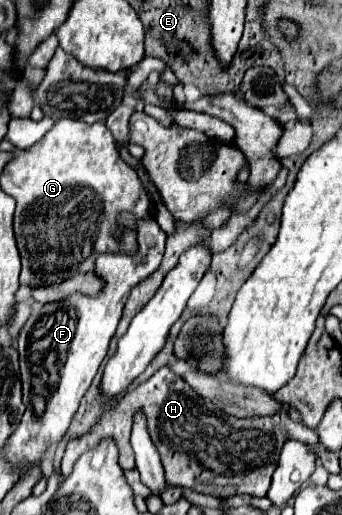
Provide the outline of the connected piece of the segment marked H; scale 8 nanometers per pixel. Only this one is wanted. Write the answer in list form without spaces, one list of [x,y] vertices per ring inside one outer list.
[[[167,366],[157,370],[147,382],[143,382],[141,386],[137,386],[135,390],[127,392],[111,410],[103,412],[101,418],[95,422],[95,426],[79,436],[73,438],[63,454],[61,460],[61,474],[67,476],[75,464],[75,460],[87,450],[93,448],[99,440],[103,438],[115,438],[119,444],[119,464],[123,470],[133,470],[135,468],[135,456],[129,444],[129,436],[131,436],[131,426],[133,426],[133,416],[137,412],[143,412],[145,420],[147,420],[147,430],[151,436],[151,442],[155,444],[155,448],[161,454],[161,462],[165,468],[165,482],[171,486],[181,486],[181,488],[189,488],[201,494],[211,494],[211,496],[235,496],[235,494],[251,494],[251,496],[265,496],[267,488],[271,484],[271,474],[277,468],[279,462],[279,454],[281,448],[287,440],[299,440],[303,444],[307,444],[309,448],[313,448],[313,452],[317,452],[319,448],[319,438],[313,430],[309,430],[305,424],[301,422],[293,422],[287,412],[277,412],[275,416],[259,416],[259,418],[235,418],[225,414],[223,410],[219,410],[217,416],[217,406],[207,402],[207,400],[199,400],[197,392],[185,384],[181,380],[181,376],[173,374]]]

